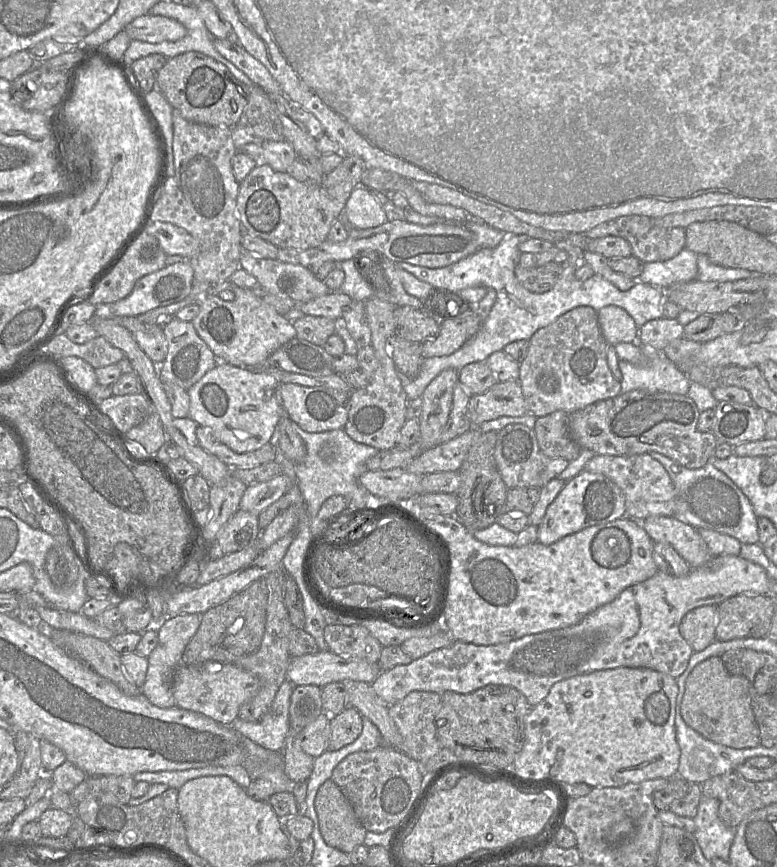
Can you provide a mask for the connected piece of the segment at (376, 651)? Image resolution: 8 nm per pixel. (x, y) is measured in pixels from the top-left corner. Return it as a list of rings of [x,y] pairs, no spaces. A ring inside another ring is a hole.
[[[327,625],[323,635],[328,651],[341,657],[361,659],[370,664],[378,663],[383,647],[365,627]]]

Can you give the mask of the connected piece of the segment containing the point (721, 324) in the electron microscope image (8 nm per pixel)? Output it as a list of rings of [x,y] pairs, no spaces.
[[[733,312],[701,314],[684,326],[684,337],[704,343],[742,327],[740,318]]]

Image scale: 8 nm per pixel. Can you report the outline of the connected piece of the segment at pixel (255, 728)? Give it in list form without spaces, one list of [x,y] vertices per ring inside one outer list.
[[[286,679],[278,689],[270,710],[260,721],[251,723],[237,717],[231,723],[232,729],[267,750],[280,752],[289,732],[289,706],[295,687]]]

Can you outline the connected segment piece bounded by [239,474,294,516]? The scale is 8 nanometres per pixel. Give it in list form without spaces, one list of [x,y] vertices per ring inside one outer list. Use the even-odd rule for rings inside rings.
[[[280,474],[267,482],[247,486],[239,503],[239,509],[258,516],[285,495],[293,485],[293,480]]]

